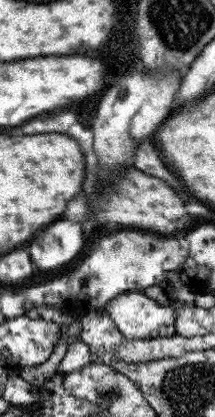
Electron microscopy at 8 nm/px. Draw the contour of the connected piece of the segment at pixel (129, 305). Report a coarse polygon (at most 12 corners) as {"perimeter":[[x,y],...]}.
{"perimeter":[[143,292],[105,311],[127,339],[170,337],[175,304]]}

